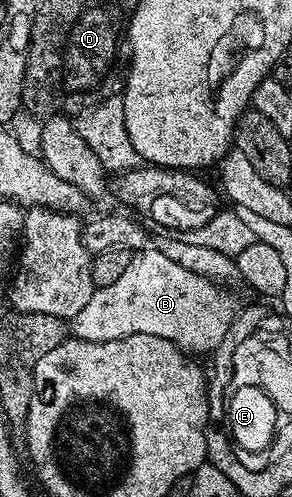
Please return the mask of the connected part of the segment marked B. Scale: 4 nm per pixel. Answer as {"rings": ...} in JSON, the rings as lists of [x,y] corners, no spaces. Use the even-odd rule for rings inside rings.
{"rings":[[[153,249],[137,250],[118,281],[95,288],[90,301],[86,301],[86,305],[82,305],[82,309],[70,321],[70,331],[75,338],[99,343],[127,335],[153,335],[170,341],[181,351],[196,357],[215,352],[228,332],[224,328],[224,303],[204,303],[204,277],[184,269],[179,263],[170,261],[165,254]]]}

